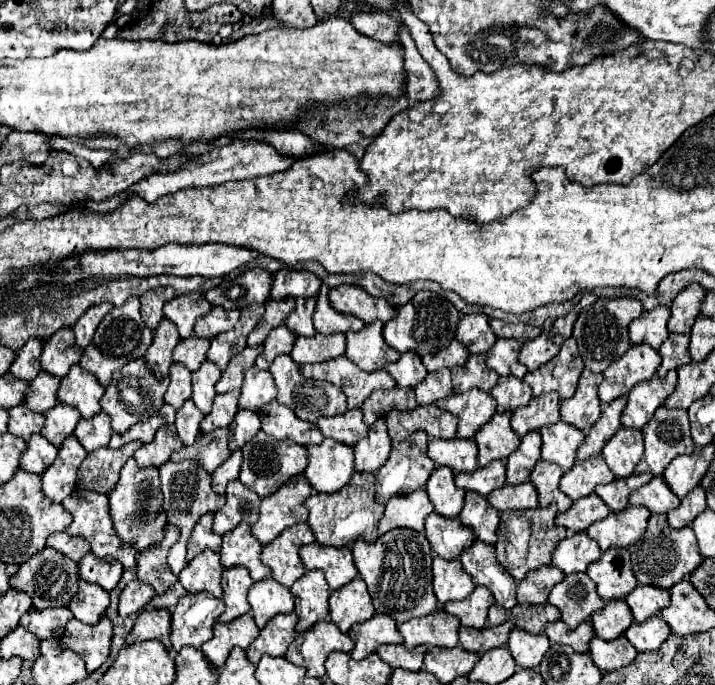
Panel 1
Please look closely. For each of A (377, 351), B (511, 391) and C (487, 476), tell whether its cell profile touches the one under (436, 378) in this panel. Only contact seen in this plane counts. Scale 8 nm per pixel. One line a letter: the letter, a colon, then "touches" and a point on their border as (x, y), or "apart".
A: apart
B: apart
C: apart

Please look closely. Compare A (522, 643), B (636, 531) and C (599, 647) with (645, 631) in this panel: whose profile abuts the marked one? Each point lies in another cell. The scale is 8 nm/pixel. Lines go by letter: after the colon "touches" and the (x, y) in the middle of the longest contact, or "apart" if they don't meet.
A: apart
B: apart
C: touches (631, 643)

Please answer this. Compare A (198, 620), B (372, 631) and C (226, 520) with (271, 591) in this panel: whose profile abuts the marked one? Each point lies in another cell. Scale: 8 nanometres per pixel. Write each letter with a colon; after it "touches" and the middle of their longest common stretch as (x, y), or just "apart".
A: apart
B: apart
C: apart

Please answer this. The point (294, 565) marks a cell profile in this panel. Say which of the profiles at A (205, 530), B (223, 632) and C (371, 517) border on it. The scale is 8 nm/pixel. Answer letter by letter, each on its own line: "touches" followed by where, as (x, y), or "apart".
A: apart
B: apart
C: touches (311, 530)

